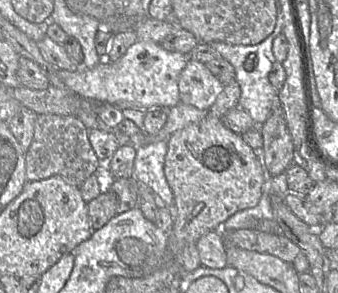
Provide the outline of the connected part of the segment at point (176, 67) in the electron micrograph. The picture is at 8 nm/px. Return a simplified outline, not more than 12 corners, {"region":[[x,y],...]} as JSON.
{"region":[[138,40],[116,61],[58,69],[80,97],[171,108],[186,54]]}

